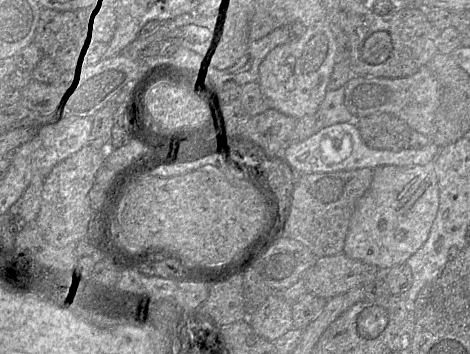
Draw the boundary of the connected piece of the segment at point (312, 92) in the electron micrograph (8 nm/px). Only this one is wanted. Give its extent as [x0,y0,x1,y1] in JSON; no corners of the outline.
[257,20,338,119]

